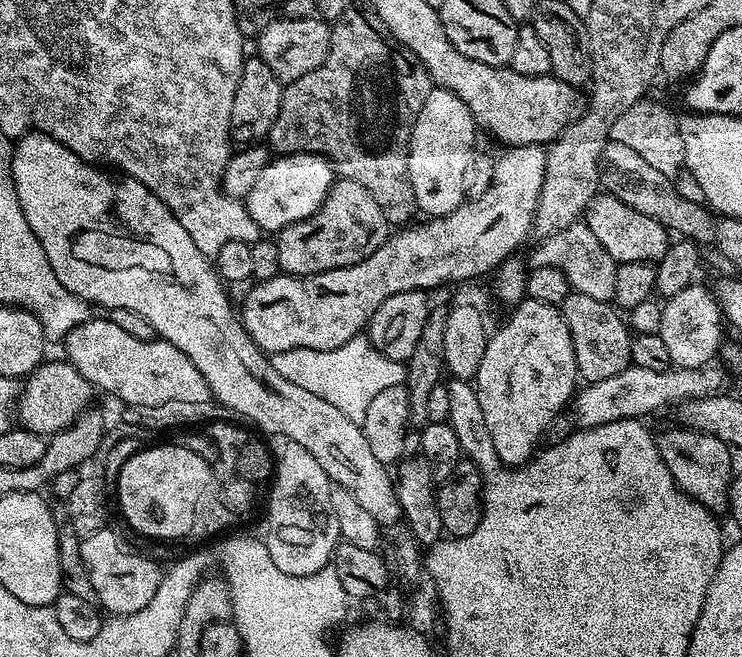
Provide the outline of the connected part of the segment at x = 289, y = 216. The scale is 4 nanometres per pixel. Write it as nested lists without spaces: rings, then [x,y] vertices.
[[[296,152],[293,156],[280,154],[269,159],[262,174],[258,174],[258,182],[254,182],[246,198],[246,207],[250,218],[258,222],[261,230],[276,234],[302,218],[310,218],[310,214],[319,210],[333,183],[334,169],[324,157],[312,152]]]

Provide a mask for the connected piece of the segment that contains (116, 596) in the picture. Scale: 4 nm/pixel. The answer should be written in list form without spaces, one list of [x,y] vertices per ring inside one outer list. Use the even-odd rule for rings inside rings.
[[[105,526],[81,539],[82,562],[90,574],[90,582],[94,582],[94,590],[98,590],[99,607],[113,616],[134,614],[134,610],[142,610],[142,606],[154,598],[160,585],[162,568],[148,556],[127,552],[110,529],[111,527]]]

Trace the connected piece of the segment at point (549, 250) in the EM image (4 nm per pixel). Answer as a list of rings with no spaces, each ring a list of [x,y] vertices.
[[[577,222],[558,230],[558,234],[543,237],[532,252],[532,264],[537,268],[553,268],[568,280],[571,291],[581,292],[590,298],[611,301],[614,294],[617,262],[606,254],[602,242],[590,231],[590,226]]]

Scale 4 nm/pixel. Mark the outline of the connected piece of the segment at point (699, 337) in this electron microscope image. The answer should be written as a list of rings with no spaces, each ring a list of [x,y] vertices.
[[[694,282],[679,294],[667,297],[663,301],[664,309],[657,302],[659,301],[651,299],[632,308],[628,314],[629,327],[637,335],[659,334],[670,350],[670,358],[675,367],[703,368],[704,365],[713,363],[726,340],[724,313],[720,310],[713,289],[703,288],[700,282]]]

